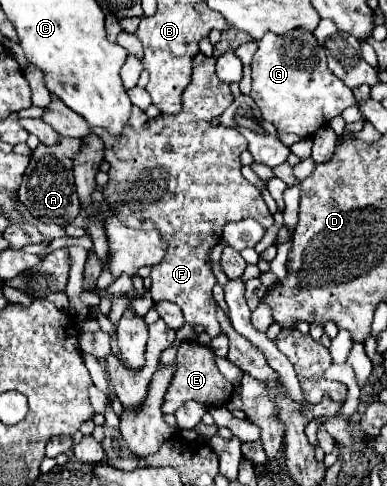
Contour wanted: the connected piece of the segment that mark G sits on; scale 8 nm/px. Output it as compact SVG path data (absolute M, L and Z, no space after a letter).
M292 29L286 35L266 33L258 41L258 51L254 53L252 61L252 91L250 97L262 111L262 117L270 121L282 133L296 133L302 137L310 137L316 129L328 125L336 115L340 115L346 107L356 105L352 91L338 79L326 65L326 51L318 45L316 37L304 29Z

